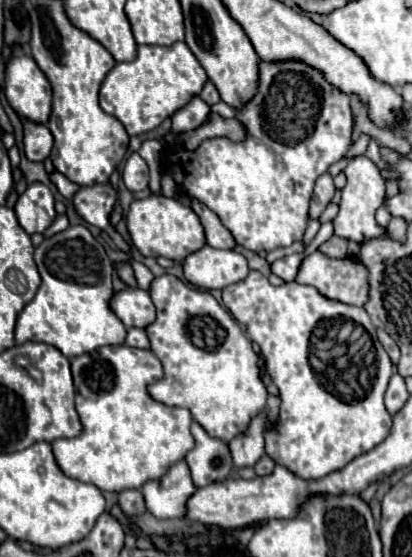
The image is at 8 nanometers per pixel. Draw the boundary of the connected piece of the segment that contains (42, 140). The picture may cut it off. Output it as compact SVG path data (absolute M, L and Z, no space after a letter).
M23 119L25 155L29 161L45 161L53 149L53 135L45 125L35 125Z

